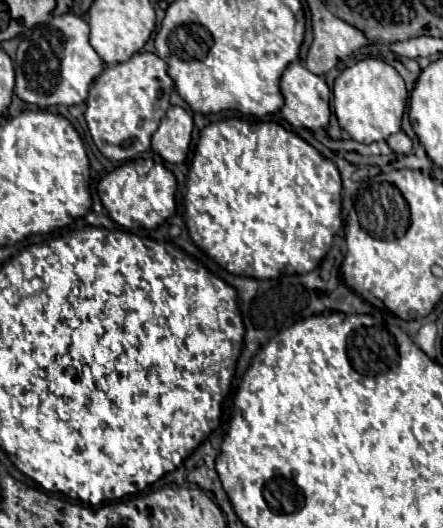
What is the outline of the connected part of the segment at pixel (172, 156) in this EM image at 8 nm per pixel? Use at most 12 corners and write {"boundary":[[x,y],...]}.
{"boundary":[[170,106],[152,136],[168,163],[188,156],[193,118]]}

